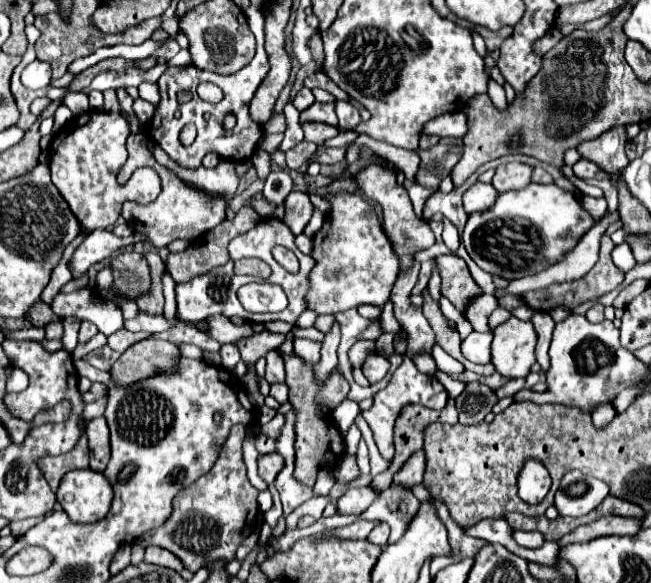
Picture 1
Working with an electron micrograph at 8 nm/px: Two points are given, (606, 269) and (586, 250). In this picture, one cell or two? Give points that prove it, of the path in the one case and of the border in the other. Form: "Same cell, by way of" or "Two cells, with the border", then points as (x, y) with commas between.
Two cells, with the border (522, 295), (538, 291), (539, 289), (548, 289), (552, 284), (566, 283), (583, 278), (599, 260), (601, 239), (605, 235)

